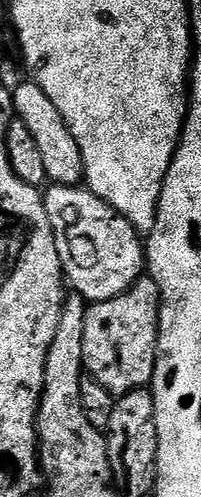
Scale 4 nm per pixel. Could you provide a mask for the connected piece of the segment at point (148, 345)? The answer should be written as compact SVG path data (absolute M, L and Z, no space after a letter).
M141 277L118 297L88 307L86 329L82 333L85 372L117 397L147 388L156 364L159 332L160 290L151 277Z

